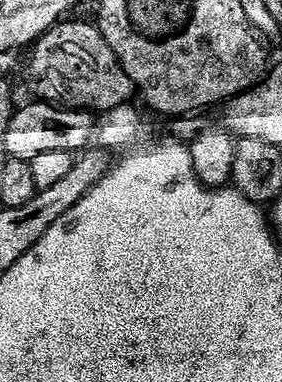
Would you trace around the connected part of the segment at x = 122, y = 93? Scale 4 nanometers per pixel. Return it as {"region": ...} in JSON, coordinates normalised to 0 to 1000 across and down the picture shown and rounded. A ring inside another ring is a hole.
{"region":[[[248,52],[188,65],[103,131],[117,251],[167,270],[301,285],[348,301],[436,283],[457,267],[447,262],[482,243],[468,207],[411,154],[397,123],[383,123],[344,63]]]}

